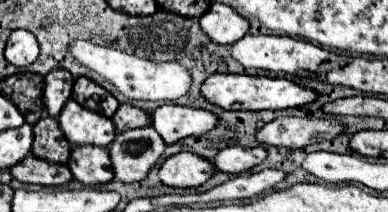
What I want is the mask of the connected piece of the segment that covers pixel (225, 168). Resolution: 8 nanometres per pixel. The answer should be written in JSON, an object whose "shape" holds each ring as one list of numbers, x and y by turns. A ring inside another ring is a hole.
{"shape":[[235,145,235,147,221,149,215,157,215,165,223,173,243,173,243,171,249,171,249,169,257,167,259,163,263,163,265,157,267,157,265,147]]}

